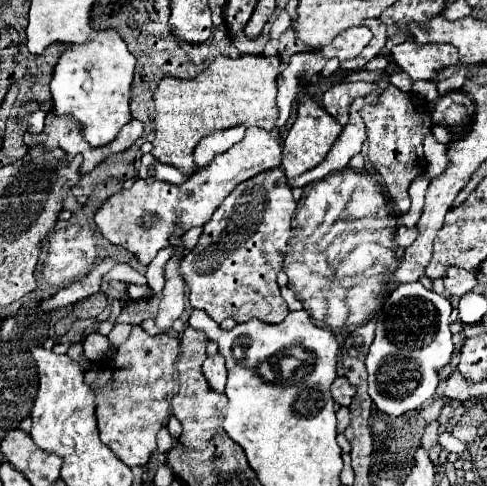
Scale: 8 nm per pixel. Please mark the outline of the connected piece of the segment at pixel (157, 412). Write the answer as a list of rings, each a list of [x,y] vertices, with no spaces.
[[[135,325],[129,339],[115,349],[113,368],[110,359],[105,359],[85,369],[89,385],[91,385],[91,371],[111,369],[111,373],[107,373],[105,379],[93,381],[93,391],[97,395],[97,423],[101,441],[127,467],[147,465],[151,453],[157,449],[155,435],[163,427],[163,419],[169,413],[169,399],[175,391],[175,375],[177,375],[175,363],[179,355],[181,355],[179,337],[169,333],[151,337],[139,325]]]

